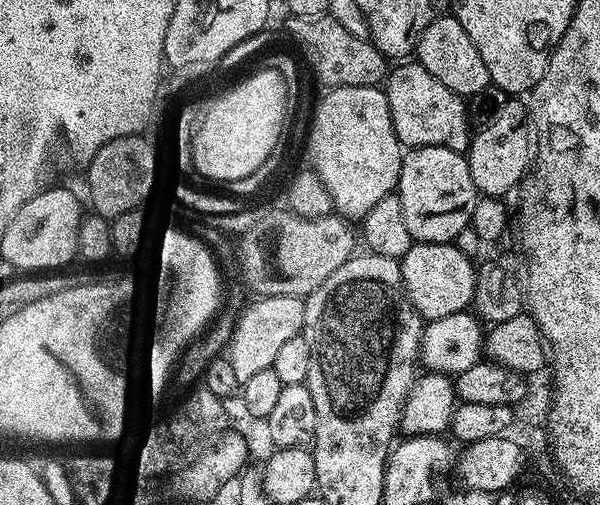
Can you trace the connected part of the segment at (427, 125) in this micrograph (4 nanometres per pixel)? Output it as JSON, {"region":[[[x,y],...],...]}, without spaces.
{"region":[[[400,64],[396,71],[389,73],[386,78],[386,93],[388,95],[388,111],[392,117],[392,127],[396,129],[396,134],[400,137],[401,143],[408,148],[419,148],[421,146],[443,146],[449,141],[448,137],[453,134],[454,137],[460,138],[464,134],[464,106],[462,103],[461,95],[456,94],[450,88],[446,88],[446,84],[439,82],[434,76],[430,76],[430,72],[426,72],[426,68],[419,64],[413,64],[413,66],[404,66],[408,64]]]}

